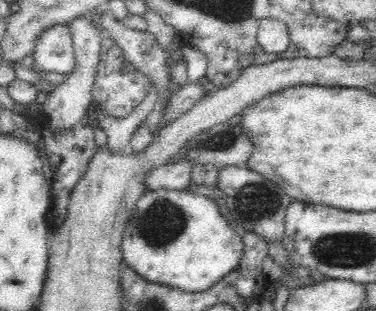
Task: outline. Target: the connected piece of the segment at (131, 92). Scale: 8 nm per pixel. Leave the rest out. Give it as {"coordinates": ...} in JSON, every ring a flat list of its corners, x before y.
{"coordinates":[[104,37,101,44,102,61,97,68,91,95,98,102,100,110,114,118,126,118,142,101,150,88,149,78,142,72,128,71,124,73,125,54,114,40]]}

